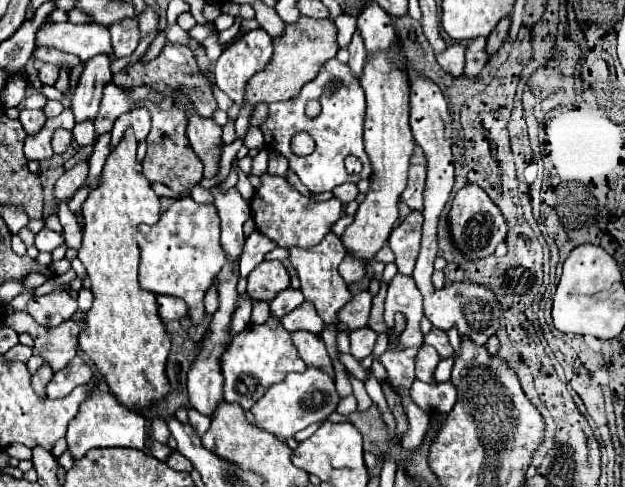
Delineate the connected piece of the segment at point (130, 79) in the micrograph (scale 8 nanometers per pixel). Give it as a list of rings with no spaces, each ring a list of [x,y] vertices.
[[[168,42],[168,44],[162,48],[162,52],[160,52],[160,56],[158,56],[156,60],[152,60],[152,62],[146,64],[146,66],[136,64],[136,66],[132,66],[128,72],[118,72],[118,74],[114,74],[112,80],[114,80],[118,86],[124,86],[124,88],[146,84],[146,86],[152,86],[154,90],[158,90],[158,92],[162,92],[162,94],[168,94],[170,98],[174,96],[174,92],[180,92],[180,90],[182,90],[182,92],[188,92],[190,98],[192,98],[192,102],[196,102],[196,106],[198,106],[196,110],[200,110],[200,114],[204,114],[206,118],[218,108],[218,106],[216,106],[216,100],[214,100],[214,96],[212,96],[210,84],[208,84],[208,80],[200,74],[192,52],[190,52],[186,46],[180,46],[180,44],[170,44],[170,42]]]

